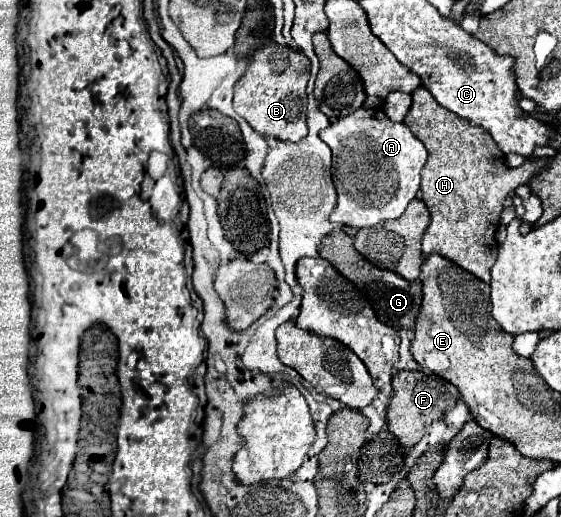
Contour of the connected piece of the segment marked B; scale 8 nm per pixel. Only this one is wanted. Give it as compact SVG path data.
M271 43L263 49L257 49L247 63L249 63L249 67L247 67L245 75L235 85L235 97L233 97L235 111L263 137L275 137L275 139L293 141L293 143L301 141L307 135L307 123L305 123L307 93L305 93L305 87L307 87L309 69L311 69L309 59L301 51Z

